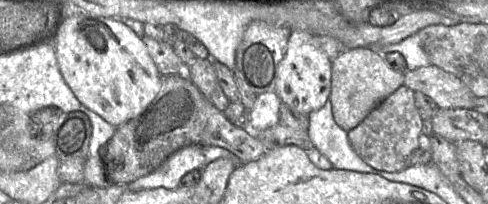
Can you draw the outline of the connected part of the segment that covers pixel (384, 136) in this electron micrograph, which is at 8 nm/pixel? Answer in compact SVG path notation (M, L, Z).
M401 85L373 109L358 126L348 131L347 136L353 150L367 165L379 171L399 172L409 167L410 156L419 146L418 140L425 131L425 123L415 106L414 91Z

